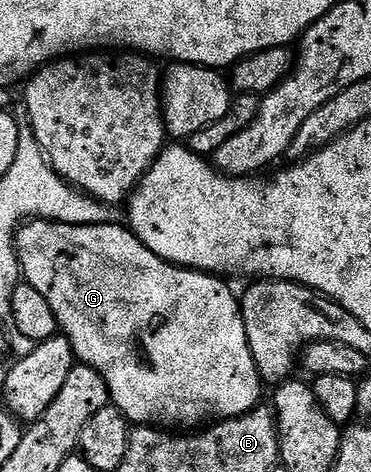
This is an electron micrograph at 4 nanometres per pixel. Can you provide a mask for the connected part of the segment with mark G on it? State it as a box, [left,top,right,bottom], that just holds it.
[16,220,262,428]

